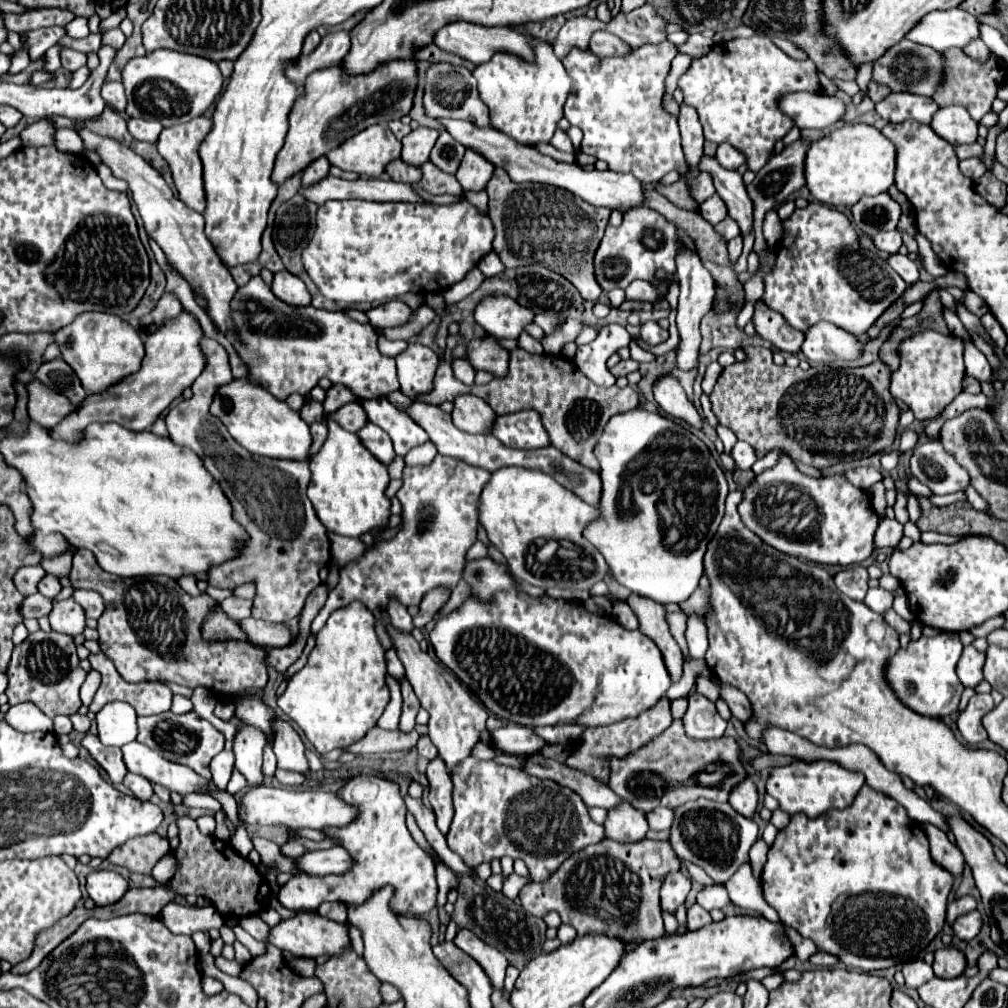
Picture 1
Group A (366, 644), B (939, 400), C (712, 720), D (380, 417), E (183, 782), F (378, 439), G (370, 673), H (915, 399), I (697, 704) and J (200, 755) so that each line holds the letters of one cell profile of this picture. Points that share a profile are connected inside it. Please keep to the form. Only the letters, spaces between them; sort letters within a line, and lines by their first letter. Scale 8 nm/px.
A G
B H
C I
D
E
F
J

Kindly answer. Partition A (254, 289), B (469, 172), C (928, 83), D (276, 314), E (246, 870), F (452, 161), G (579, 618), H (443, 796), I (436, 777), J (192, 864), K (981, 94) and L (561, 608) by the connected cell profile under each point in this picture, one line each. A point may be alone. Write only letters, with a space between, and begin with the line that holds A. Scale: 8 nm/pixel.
A D
B
C
E J
F
G L
H I
K

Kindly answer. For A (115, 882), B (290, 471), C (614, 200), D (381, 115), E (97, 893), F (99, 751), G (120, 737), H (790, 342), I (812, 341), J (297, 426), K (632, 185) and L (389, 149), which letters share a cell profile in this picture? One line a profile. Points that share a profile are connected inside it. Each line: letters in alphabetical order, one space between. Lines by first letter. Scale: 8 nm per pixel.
A E
B
C K
D
F
G
H
I
J
L

